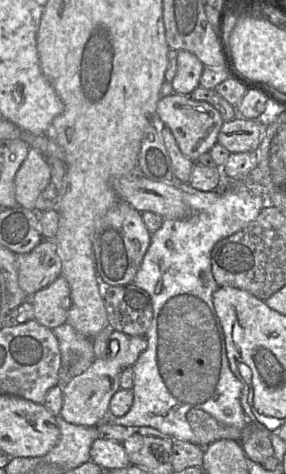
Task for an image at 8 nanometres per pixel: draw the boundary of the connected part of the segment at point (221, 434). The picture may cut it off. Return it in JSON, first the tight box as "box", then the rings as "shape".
{"box":[186,409,243,448],"shape":[[[201,409],[189,410],[186,418],[195,435],[195,444],[202,448],[222,439],[241,441],[243,429],[225,425]]]}

